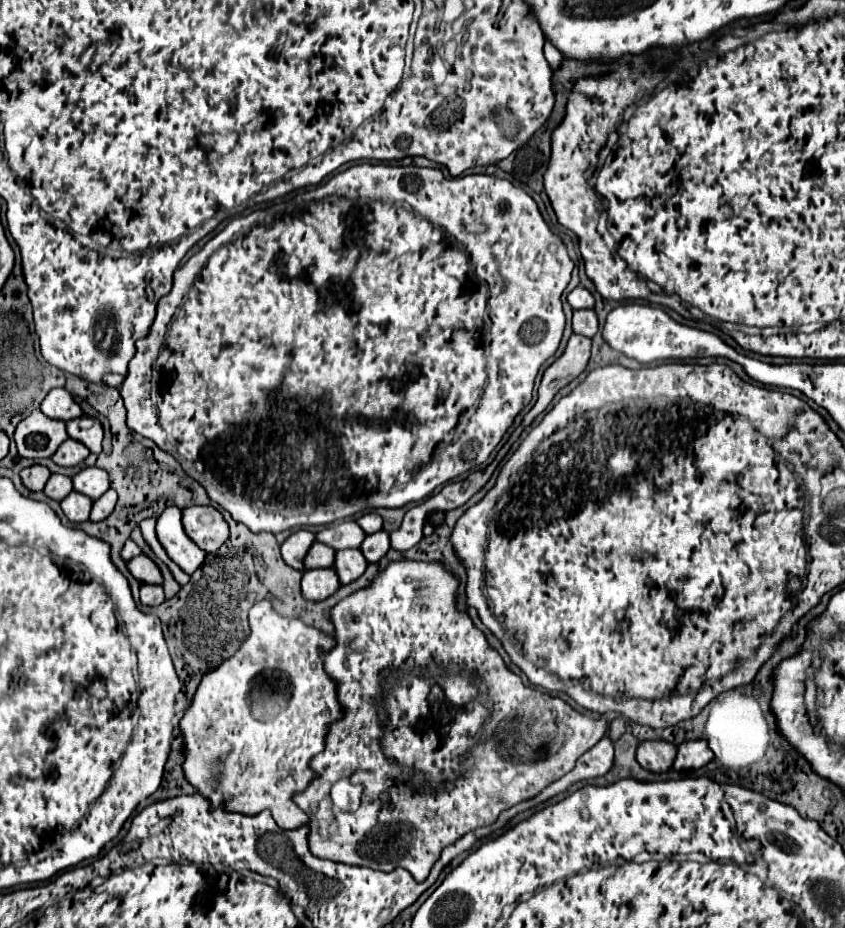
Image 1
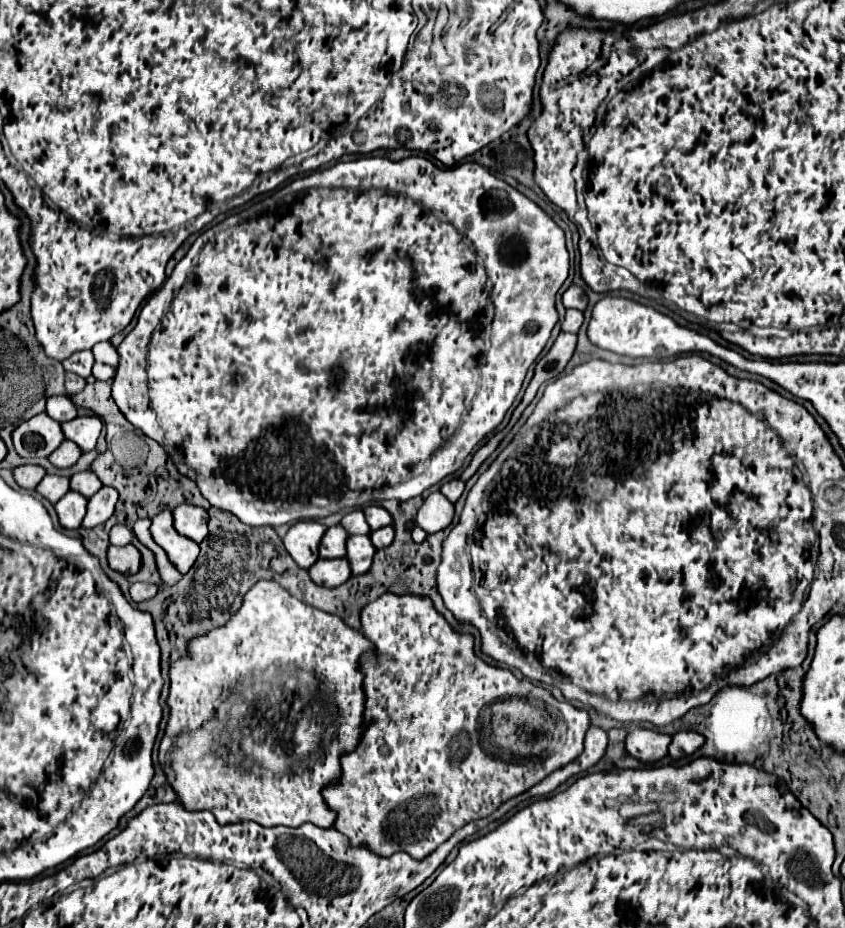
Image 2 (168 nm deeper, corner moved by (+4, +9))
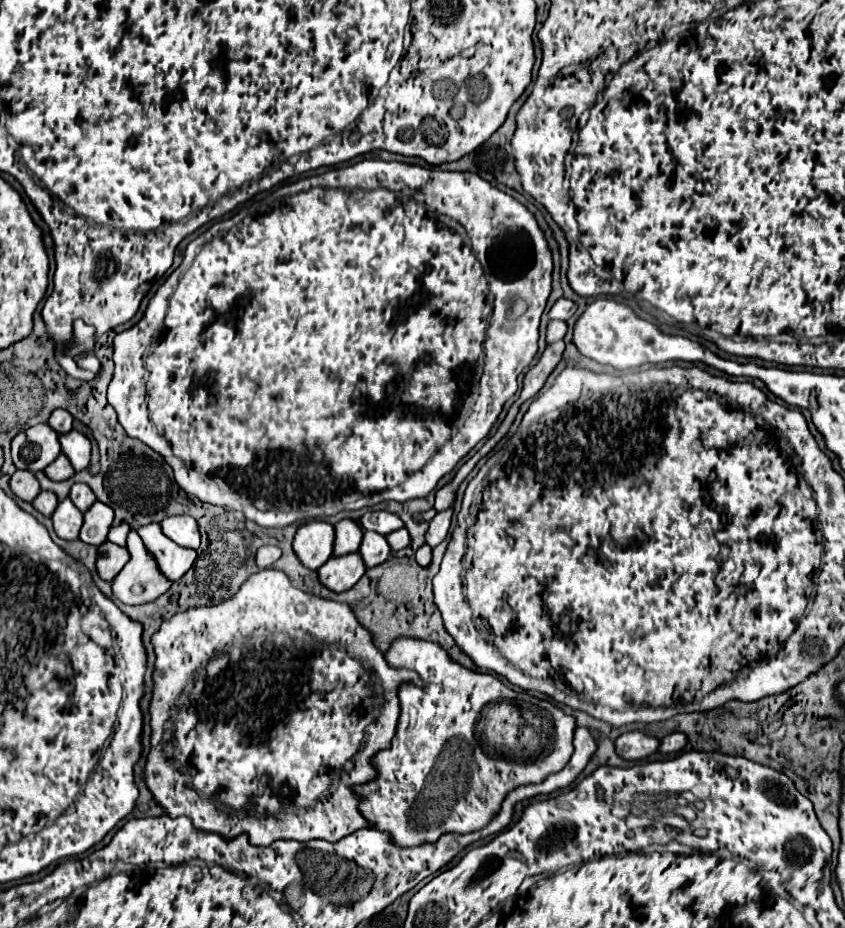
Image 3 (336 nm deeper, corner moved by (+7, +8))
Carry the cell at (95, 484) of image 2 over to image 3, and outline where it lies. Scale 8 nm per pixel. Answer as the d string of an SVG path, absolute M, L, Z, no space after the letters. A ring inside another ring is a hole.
M76 483L74 487L72 487L72 491L70 491L70 499L72 499L72 503L84 513L84 511L88 511L92 505L94 505L94 501L96 501L96 497L92 495L92 489L86 485L86 483Z

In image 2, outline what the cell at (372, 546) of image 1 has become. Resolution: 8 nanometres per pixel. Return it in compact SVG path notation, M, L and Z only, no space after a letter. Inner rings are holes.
M383 526L383 528L379 528L379 530L369 532L369 540L371 540L371 544L373 544L377 550L389 546L391 540L393 540L393 526Z

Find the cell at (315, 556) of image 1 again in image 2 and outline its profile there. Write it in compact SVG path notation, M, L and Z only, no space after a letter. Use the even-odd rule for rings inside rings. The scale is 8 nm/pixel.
M341 526L327 528L319 544L319 556L321 558L341 558L345 540L347 540L347 532Z

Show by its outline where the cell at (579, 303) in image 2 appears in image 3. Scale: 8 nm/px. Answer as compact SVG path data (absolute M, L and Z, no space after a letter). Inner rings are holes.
M560 297L560 299L554 303L554 307L550 309L548 317L550 317L550 319L568 321L568 319L574 315L574 311L576 311L576 303L572 303L570 299L564 299L564 297Z

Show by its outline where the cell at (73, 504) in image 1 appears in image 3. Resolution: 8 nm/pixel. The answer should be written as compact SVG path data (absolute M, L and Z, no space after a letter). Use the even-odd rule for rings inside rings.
M64 499L62 503L58 503L58 509L54 511L52 523L54 523L54 531L60 539L74 541L74 539L78 539L78 533L82 527L82 513L74 507L74 503L70 499Z

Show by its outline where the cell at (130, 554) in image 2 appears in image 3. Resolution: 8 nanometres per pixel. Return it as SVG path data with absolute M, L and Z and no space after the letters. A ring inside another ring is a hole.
M110 541L102 543L98 547L98 559L96 559L96 571L100 575L100 579L104 581L112 581L120 571L122 567L126 565L126 559L128 559L128 549L126 547L120 547L120 545L114 545Z

